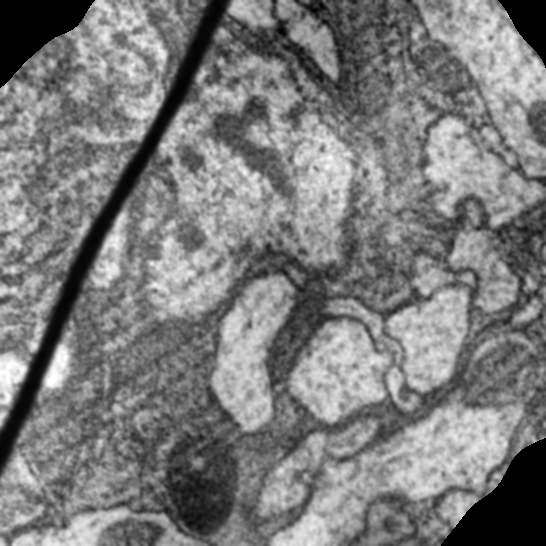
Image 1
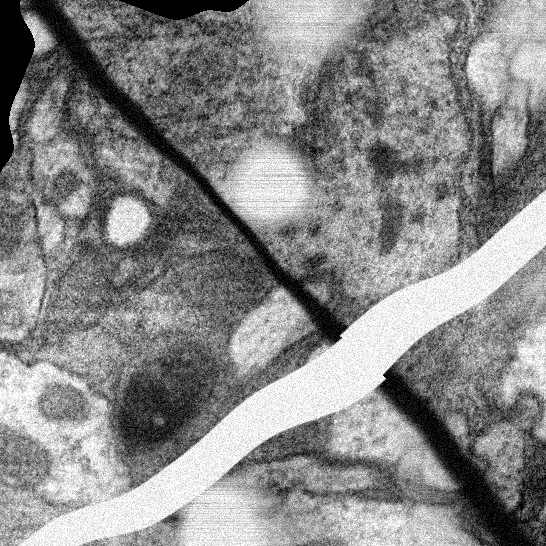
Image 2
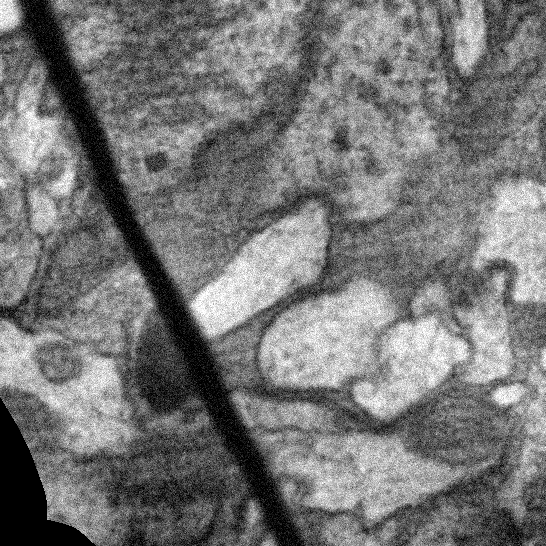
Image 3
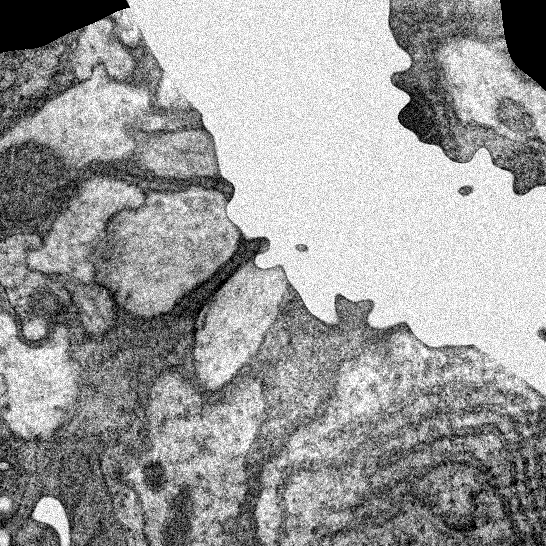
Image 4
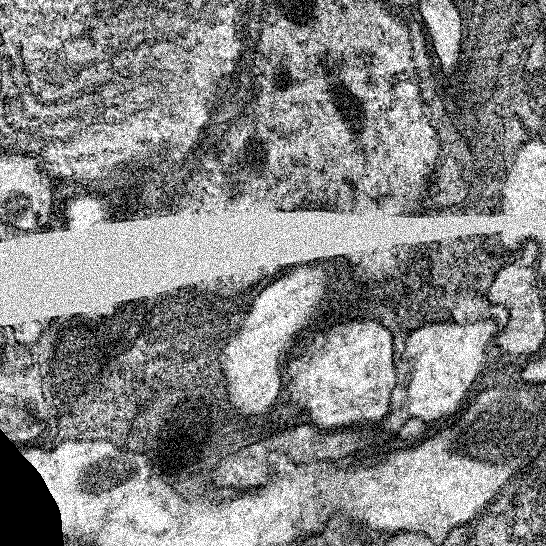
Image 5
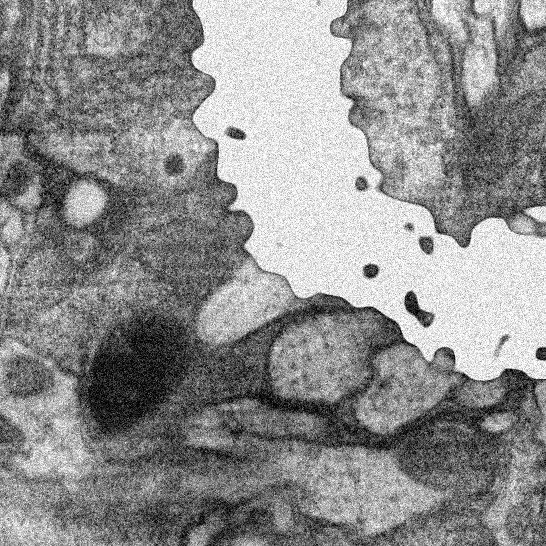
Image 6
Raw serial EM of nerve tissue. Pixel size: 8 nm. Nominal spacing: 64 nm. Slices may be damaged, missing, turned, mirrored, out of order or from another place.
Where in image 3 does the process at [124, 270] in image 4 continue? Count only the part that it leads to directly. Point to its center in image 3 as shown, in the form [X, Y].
[328, 340]

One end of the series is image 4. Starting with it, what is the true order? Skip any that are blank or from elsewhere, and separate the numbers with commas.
4, 3, 6, 2, 1, 5

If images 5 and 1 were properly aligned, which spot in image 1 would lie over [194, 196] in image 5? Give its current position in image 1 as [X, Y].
[148, 301]

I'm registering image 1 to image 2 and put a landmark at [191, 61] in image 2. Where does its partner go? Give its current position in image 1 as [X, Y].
[47, 183]

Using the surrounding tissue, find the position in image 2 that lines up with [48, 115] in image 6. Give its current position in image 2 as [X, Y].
[101, 128]

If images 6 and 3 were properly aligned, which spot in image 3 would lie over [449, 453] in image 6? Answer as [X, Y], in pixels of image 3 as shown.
[456, 429]

